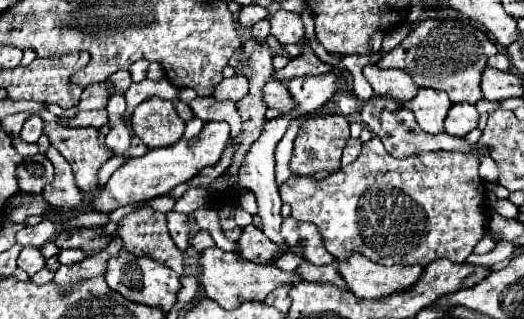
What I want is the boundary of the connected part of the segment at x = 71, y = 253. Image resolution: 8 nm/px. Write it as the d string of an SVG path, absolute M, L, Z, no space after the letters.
M60 250L60 254L58 254L60 264L76 264L84 258L86 258L86 254L82 250Z

